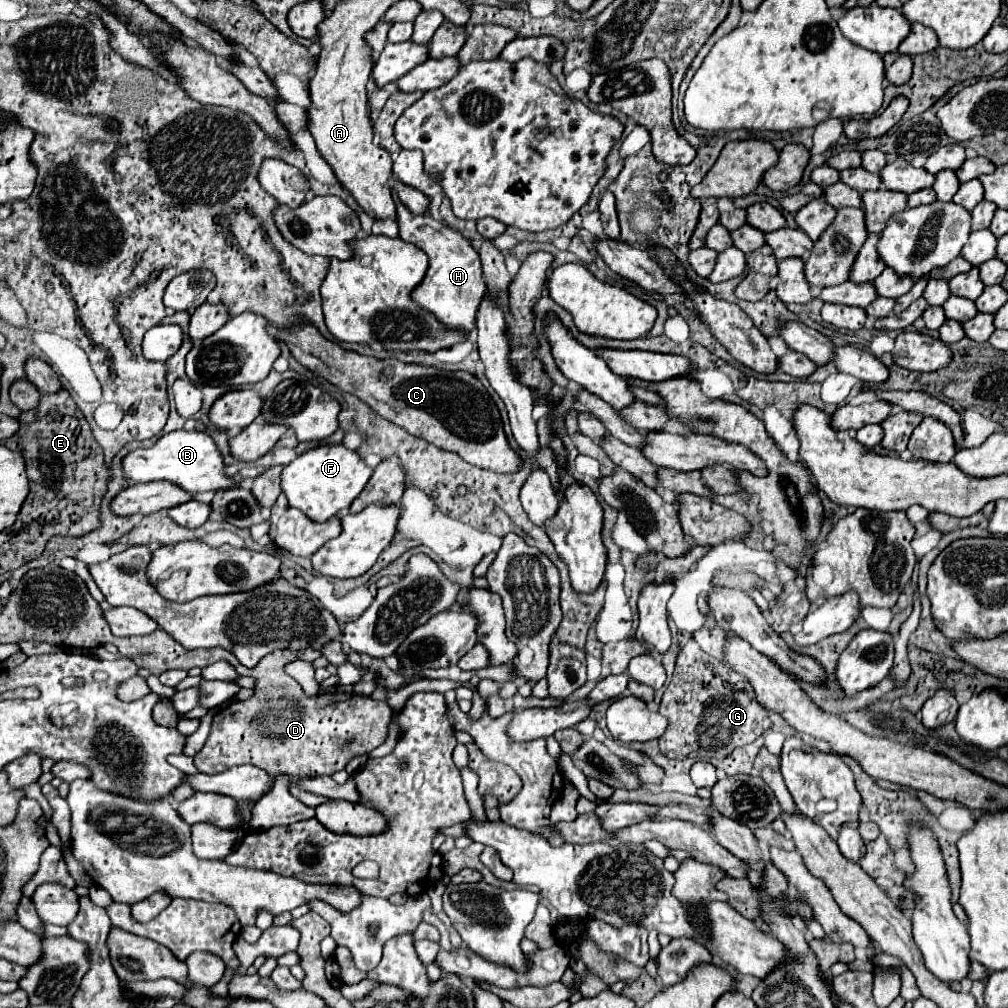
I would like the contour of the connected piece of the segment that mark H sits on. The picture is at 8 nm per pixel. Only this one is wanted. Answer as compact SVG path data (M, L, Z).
M394 195L396 211L398 211L398 225L400 225L400 239L406 243L416 245L422 249L428 259L428 271L422 283L412 291L412 301L418 303L422 309L432 313L446 329L460 331L468 335L474 329L476 313L486 297L486 283L480 269L480 257L472 249L470 241L464 239L458 231L452 227L434 221L430 215L414 215L410 209L406 209L400 199Z

